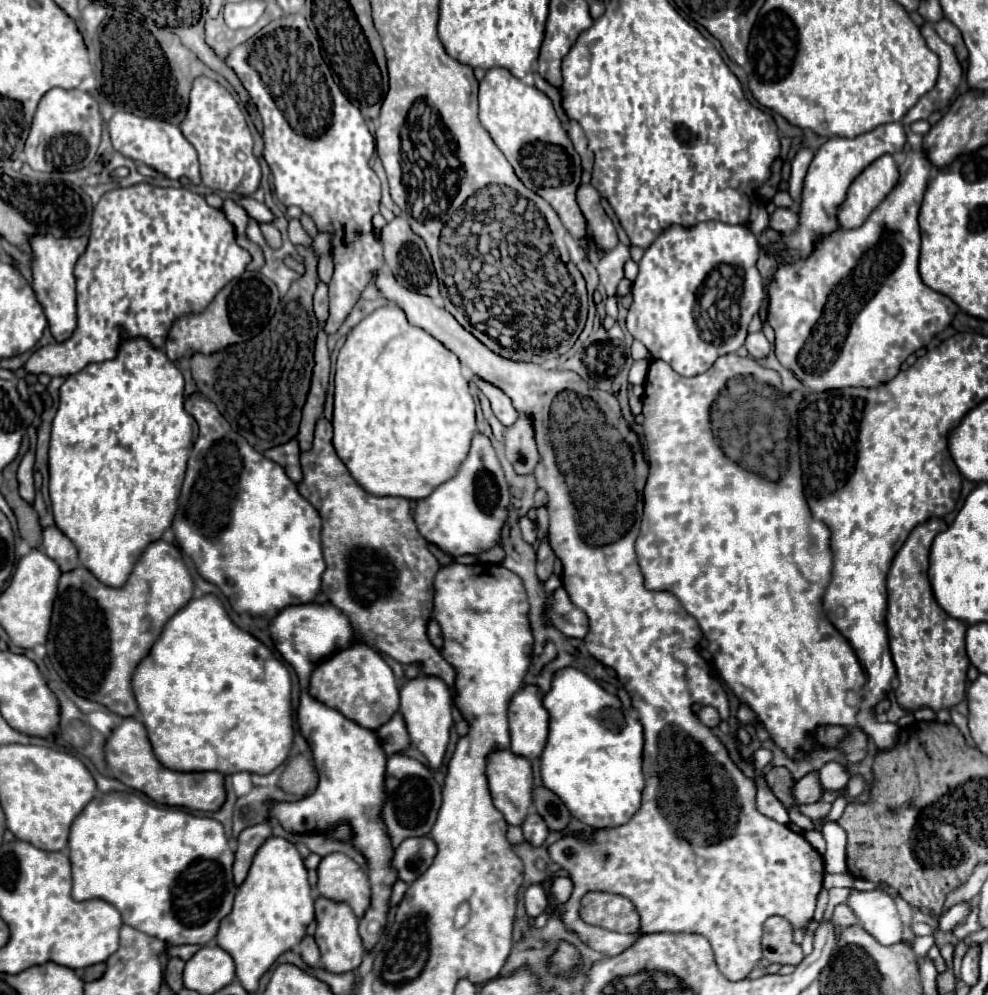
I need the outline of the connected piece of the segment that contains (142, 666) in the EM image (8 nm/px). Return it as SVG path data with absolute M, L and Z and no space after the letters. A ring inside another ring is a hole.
M204 595L200 599L190 599L184 609L180 609L162 629L160 637L152 645L150 653L138 663L134 675L132 675L132 689L138 701L138 711L140 711L140 721L148 729L150 743L154 747L154 753L158 761L172 769L172 771L218 771L218 773L238 773L238 771L248 771L248 773L272 773L280 763L286 761L290 749L292 749L292 703L290 703L290 673L288 669L274 657L274 653L260 643L256 637L252 637L248 631L242 631L226 613L222 601L216 595Z

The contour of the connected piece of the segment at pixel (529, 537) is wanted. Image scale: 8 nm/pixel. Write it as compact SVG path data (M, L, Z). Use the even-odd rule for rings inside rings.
M522 517L518 525L520 525L520 531L522 531L522 539L526 543L534 543L536 541L536 525L534 525L534 521L530 521L528 517Z

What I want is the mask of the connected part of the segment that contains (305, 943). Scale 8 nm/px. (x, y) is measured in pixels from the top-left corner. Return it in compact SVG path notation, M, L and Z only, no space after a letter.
M306 935L302 941L300 941L300 949L302 949L302 959L310 965L310 967L316 967L318 961L320 961L320 951L318 951L318 945L314 941L312 935Z

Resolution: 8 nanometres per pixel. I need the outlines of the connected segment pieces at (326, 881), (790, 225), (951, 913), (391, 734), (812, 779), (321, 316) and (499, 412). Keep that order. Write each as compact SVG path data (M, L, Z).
M344 853L326 855L318 865L318 893L336 903L348 903L360 919L370 905L370 879L366 871Z
M776 209L770 215L770 227L778 233L792 233L796 229L796 211L794 209Z
M962 901L958 905L952 905L938 921L938 927L944 931L944 933L952 933L954 929L958 929L960 925L966 923L970 915L970 903L968 901Z
M394 713L388 723L384 723L382 727L378 727L378 729L376 729L376 735L378 735L380 743L382 743L382 749L384 749L388 755L400 753L400 751L404 751L404 749L410 745L408 731L406 731L404 719L402 719L400 713Z
M810 773L792 785L792 797L794 797L796 805L816 803L820 799L820 795L822 795L822 787L816 779L816 773Z
M318 281L317 288L313 295L313 307L316 311L316 317L320 321L320 327L324 325L326 317L328 317L328 289L327 284Z
M472 375L472 381L474 381L474 385L490 399L492 411L494 411L494 415L500 419L500 423L506 425L506 427L512 425L512 423L516 421L516 417L518 417L518 411L514 409L510 397L506 397L506 393L502 393L502 389L490 385L488 381L482 381L480 377L474 377L474 375Z

